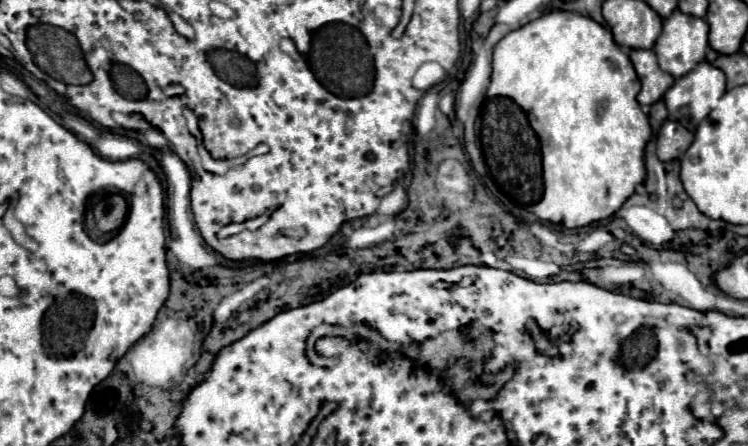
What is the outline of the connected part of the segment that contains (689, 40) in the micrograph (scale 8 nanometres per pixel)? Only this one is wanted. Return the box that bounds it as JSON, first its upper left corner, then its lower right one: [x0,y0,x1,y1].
[653,10,709,76]

